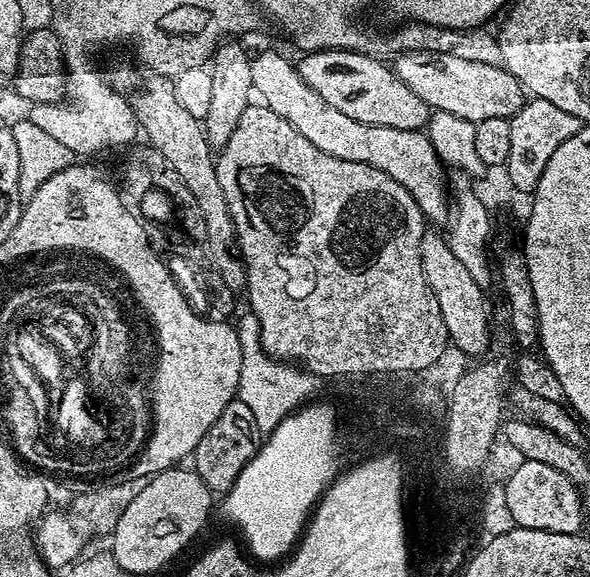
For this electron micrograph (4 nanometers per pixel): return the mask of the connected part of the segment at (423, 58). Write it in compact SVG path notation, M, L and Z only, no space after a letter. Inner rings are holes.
M406 50L398 53L400 56L393 61L395 74L421 98L428 107L457 114L459 118L465 118L476 124L485 118L510 118L521 111L525 103L525 88L519 80L502 64L490 64L489 62L477 62L469 58L453 58L453 54L429 54L428 52L409 52Z

